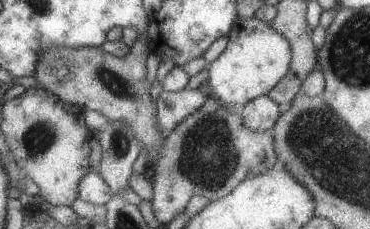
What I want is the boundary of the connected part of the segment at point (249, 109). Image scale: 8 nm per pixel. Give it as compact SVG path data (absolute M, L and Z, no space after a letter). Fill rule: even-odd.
M265 94L246 103L240 116L249 129L264 132L273 129L283 110L284 108Z

